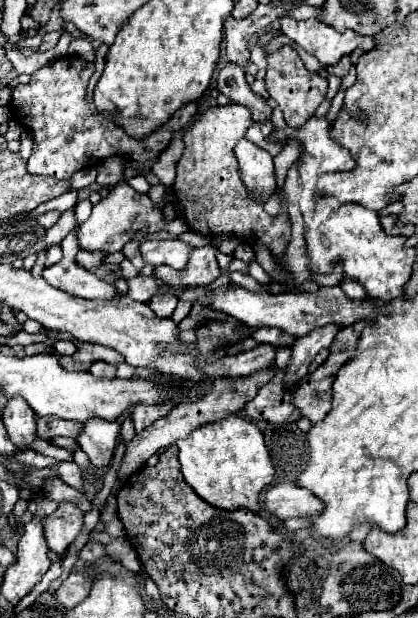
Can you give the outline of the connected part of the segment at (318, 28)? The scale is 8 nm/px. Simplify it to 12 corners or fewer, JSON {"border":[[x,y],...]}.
{"border":[[281,18],[281,30],[325,66],[373,38],[353,30],[341,34],[319,20]]}

